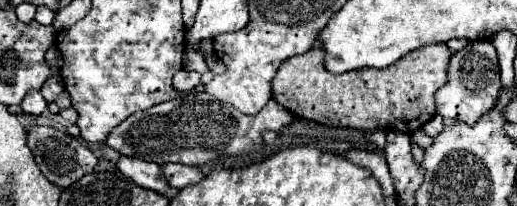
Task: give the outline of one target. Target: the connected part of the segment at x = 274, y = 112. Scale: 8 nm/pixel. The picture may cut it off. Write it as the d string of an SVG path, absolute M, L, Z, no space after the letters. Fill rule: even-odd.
M200 91L186 99L174 99L170 103L154 105L146 111L138 111L114 127L106 143L120 155L136 157L142 161L152 161L158 165L182 163L200 167L212 163L220 157L242 157L262 151L264 131L278 131L292 121L292 113L280 103L270 99L260 113L244 115L236 111L230 103L220 103L210 93Z

